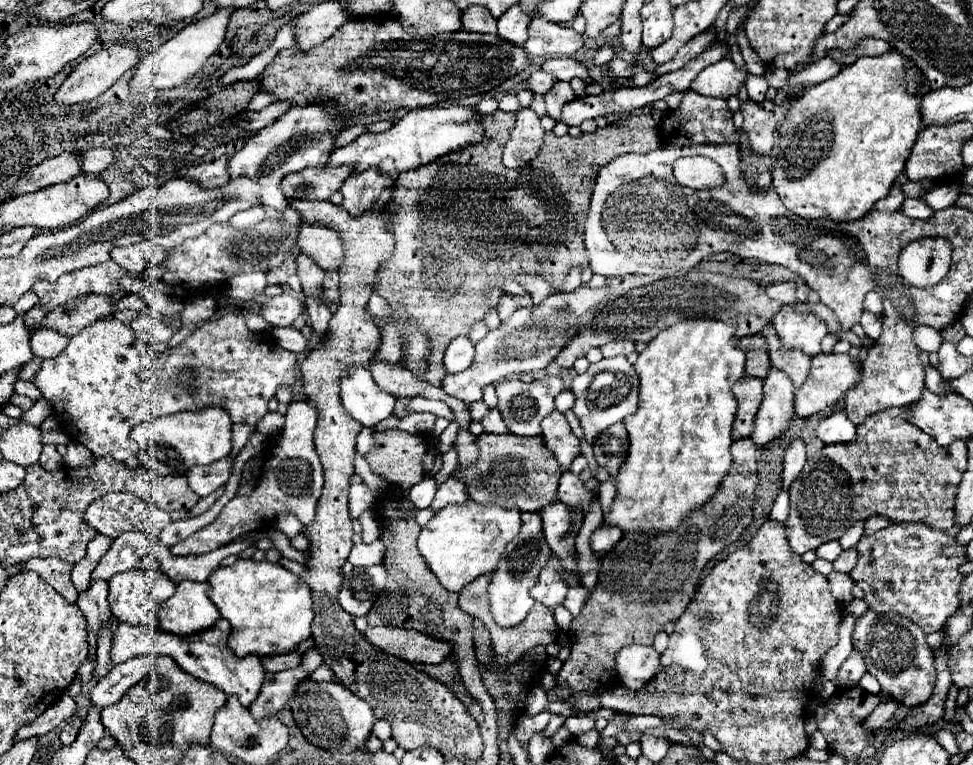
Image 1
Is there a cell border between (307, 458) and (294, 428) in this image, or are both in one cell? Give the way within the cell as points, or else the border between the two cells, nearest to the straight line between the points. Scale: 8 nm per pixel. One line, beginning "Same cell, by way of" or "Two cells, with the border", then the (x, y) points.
Same cell, by way of (304, 440)

